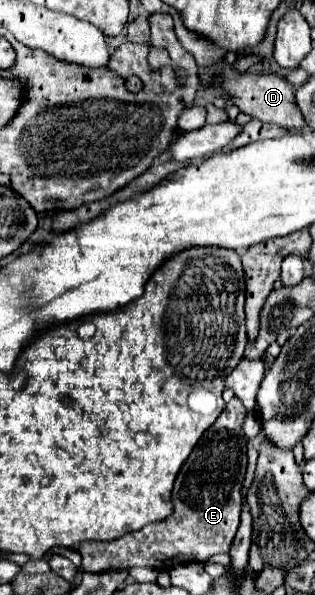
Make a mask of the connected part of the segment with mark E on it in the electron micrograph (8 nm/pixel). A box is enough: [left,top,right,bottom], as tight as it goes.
[79,397,247,575]

